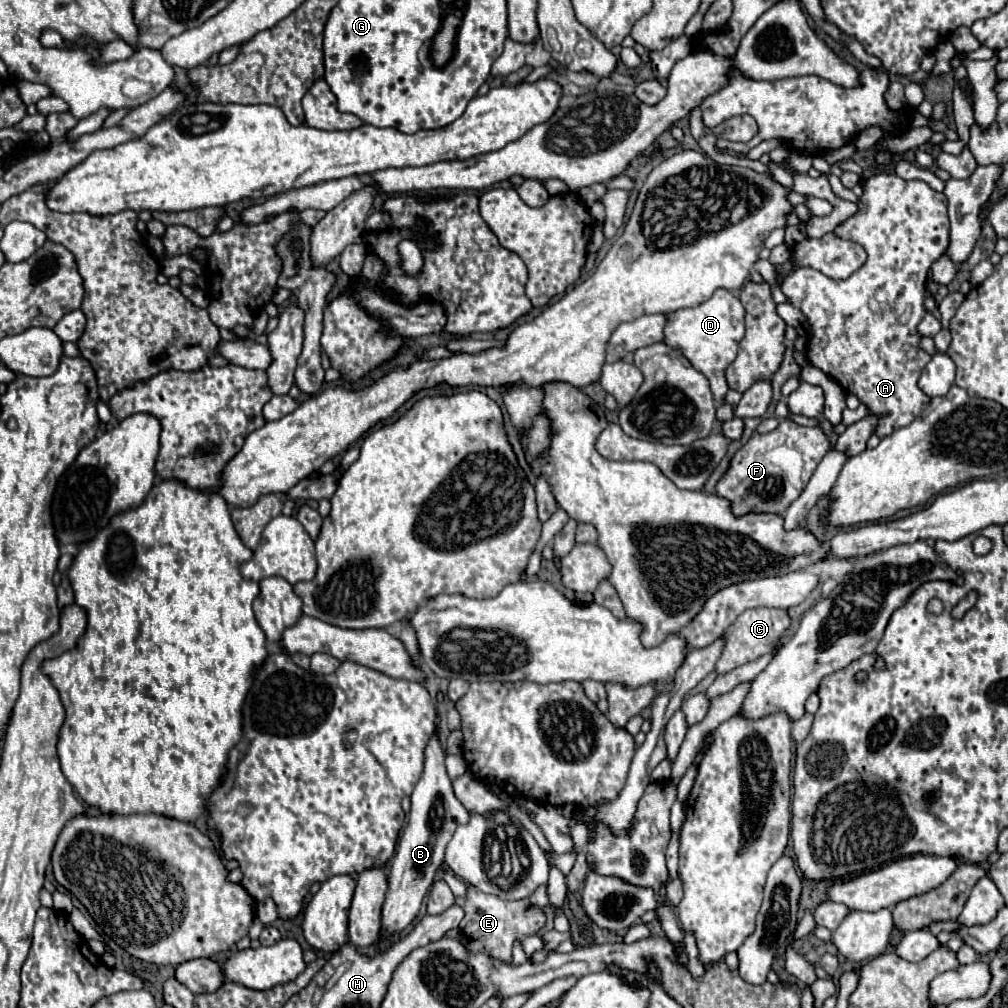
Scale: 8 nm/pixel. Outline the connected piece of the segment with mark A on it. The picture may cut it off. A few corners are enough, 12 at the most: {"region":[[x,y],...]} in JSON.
{"region":[[877,173],[837,237],[867,261],[799,267],[787,301],[807,361],[877,415],[877,437],[931,401],[917,387],[925,279],[947,199]]}

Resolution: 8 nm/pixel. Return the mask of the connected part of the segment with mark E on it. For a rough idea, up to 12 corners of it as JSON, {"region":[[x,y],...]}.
{"region":[[469,885],[447,937],[511,963],[547,921],[547,885],[503,901]]}

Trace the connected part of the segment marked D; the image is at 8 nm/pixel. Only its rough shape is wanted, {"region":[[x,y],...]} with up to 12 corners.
{"region":[[731,291],[671,313],[665,343],[725,403],[725,369],[745,335]]}

